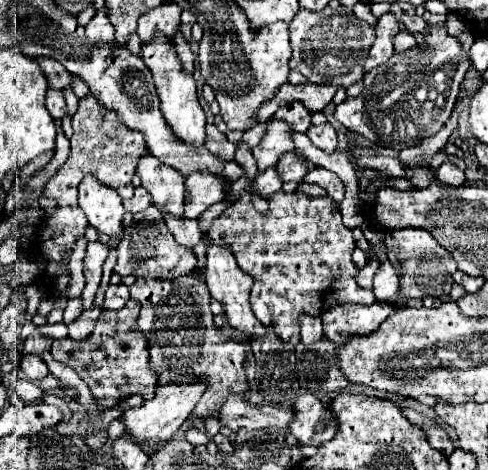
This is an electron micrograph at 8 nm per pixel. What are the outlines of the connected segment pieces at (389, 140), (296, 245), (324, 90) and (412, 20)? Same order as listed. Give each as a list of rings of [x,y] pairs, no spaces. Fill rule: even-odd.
[[[431,24],[429,38],[423,38],[423,44],[415,50],[407,50],[403,54],[393,54],[385,64],[365,74],[365,92],[357,98],[347,98],[335,108],[335,120],[343,122],[343,126],[351,132],[361,134],[373,146],[403,150],[415,140],[429,138],[437,134],[447,118],[451,116],[453,104],[457,100],[459,84],[463,82],[465,72],[471,68],[471,56],[461,48],[457,36],[447,34],[445,24]]]
[[[247,186],[237,200],[233,200],[221,216],[217,216],[209,228],[209,238],[213,244],[229,246],[233,252],[239,268],[247,272],[255,282],[251,288],[251,306],[257,316],[257,320],[271,328],[279,340],[297,344],[299,342],[299,316],[321,316],[323,310],[329,310],[339,304],[373,304],[375,296],[371,290],[363,290],[357,282],[357,266],[351,260],[351,254],[355,250],[355,238],[349,228],[341,222],[341,212],[337,210],[337,202],[333,202],[329,196],[311,198],[303,192],[277,192],[269,196],[269,208],[265,214],[257,212],[251,204],[253,186]]]
[[[311,82],[299,84],[299,86],[283,84],[279,92],[273,96],[273,100],[261,106],[259,118],[271,118],[279,106],[283,106],[285,102],[293,102],[293,100],[303,102],[305,108],[311,112],[321,112],[333,100],[335,92],[337,92],[337,86],[331,86],[331,84],[311,84]]]
[[[404,13],[402,15],[401,20],[403,26],[413,34],[420,33],[421,31],[428,27],[424,19],[417,15],[410,17],[406,13]]]

